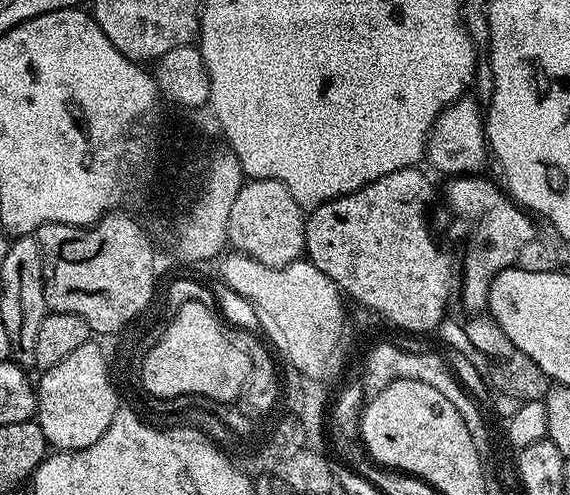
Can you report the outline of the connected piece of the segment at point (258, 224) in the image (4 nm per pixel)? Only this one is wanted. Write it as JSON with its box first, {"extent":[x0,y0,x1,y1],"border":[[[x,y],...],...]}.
{"extent":[227,179,306,268],"border":[[[276,179],[247,180],[230,209],[227,222],[229,246],[271,268],[282,268],[303,256],[306,223],[303,208],[281,182]]]}

